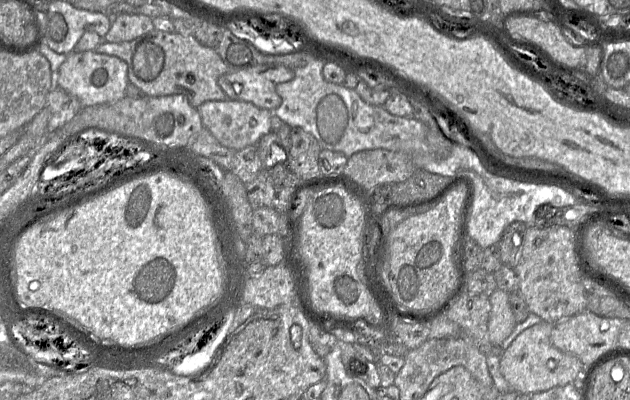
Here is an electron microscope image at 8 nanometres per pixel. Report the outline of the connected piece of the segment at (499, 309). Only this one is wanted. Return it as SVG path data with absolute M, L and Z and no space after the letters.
M497 288L489 296L491 312L488 320L488 332L492 347L500 347L517 324L508 295L508 292Z

